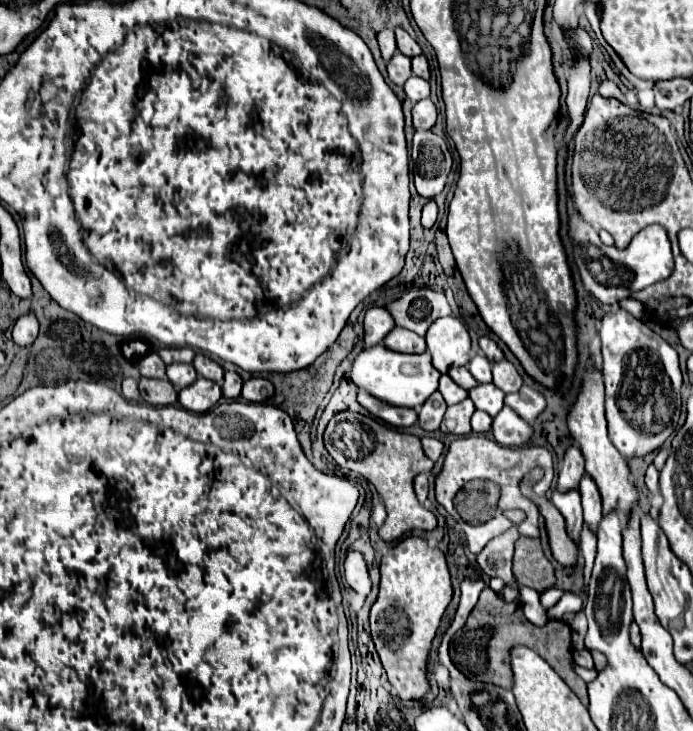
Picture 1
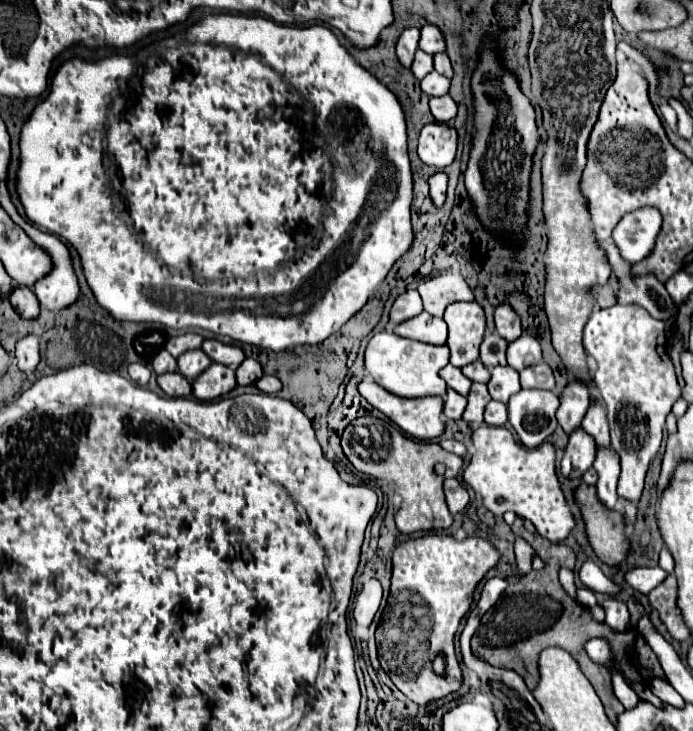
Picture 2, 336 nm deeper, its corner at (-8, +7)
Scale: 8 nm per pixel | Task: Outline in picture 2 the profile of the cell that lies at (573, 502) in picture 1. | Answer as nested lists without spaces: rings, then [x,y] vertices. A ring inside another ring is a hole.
[[[579,427],[579,431],[573,431],[569,435],[569,443],[561,461],[561,473],[569,479],[579,479],[589,467],[593,467],[595,449],[595,439],[591,439],[583,427]]]

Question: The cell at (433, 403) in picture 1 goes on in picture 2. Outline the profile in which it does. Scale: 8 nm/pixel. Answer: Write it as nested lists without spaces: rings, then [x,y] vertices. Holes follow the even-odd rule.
[[[447,389],[447,393],[445,393],[445,409],[443,409],[443,413],[449,417],[449,419],[461,419],[461,415],[463,415],[463,411],[465,411],[465,405],[467,405],[467,397],[463,397],[463,395],[459,395],[457,391],[453,391],[453,389]]]

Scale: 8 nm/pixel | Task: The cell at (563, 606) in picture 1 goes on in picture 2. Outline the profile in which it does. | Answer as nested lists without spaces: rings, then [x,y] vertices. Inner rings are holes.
[[[587,559],[583,565],[581,565],[581,569],[579,569],[579,579],[581,579],[581,583],[585,583],[585,587],[589,587],[591,591],[599,591],[599,593],[607,593],[607,595],[617,595],[617,591],[619,591],[619,587],[611,581],[611,579],[607,579],[605,575],[603,575],[603,571],[595,565],[595,561],[591,561],[591,559]]]

